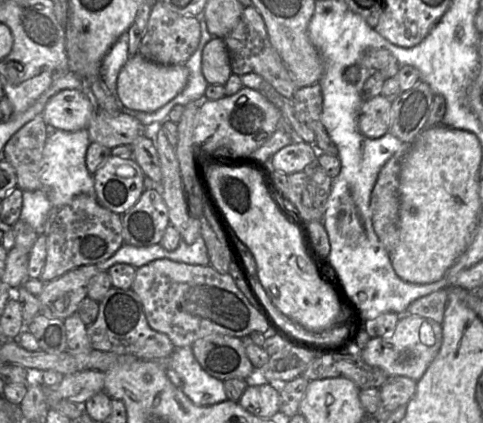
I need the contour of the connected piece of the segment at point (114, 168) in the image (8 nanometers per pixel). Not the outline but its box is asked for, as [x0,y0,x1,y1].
[92,156,145,215]

